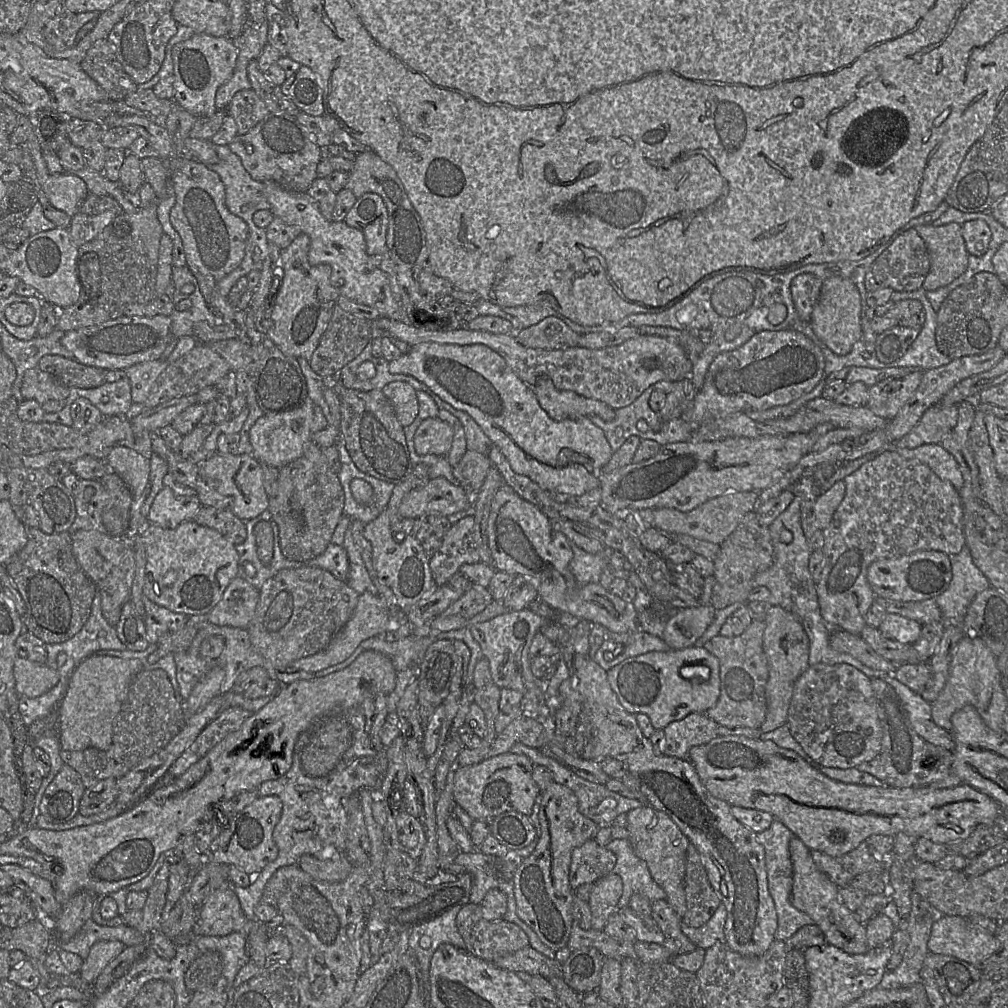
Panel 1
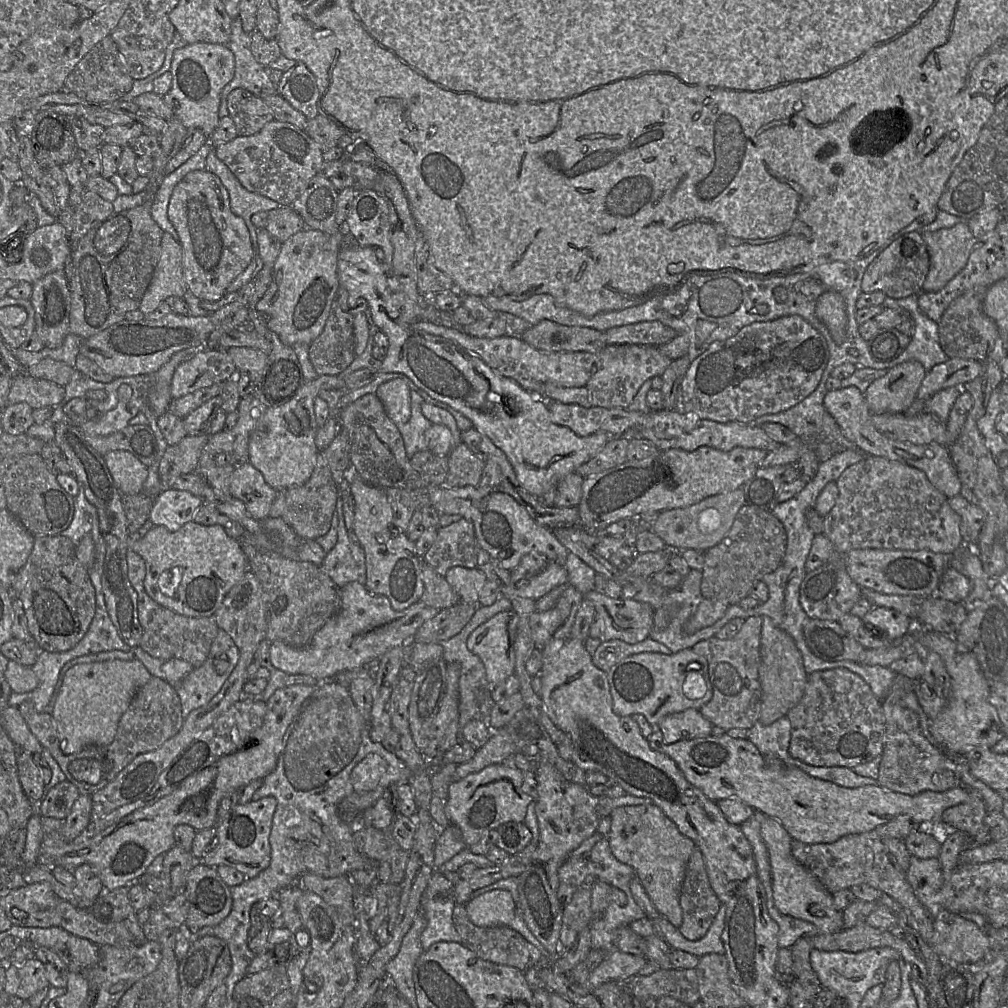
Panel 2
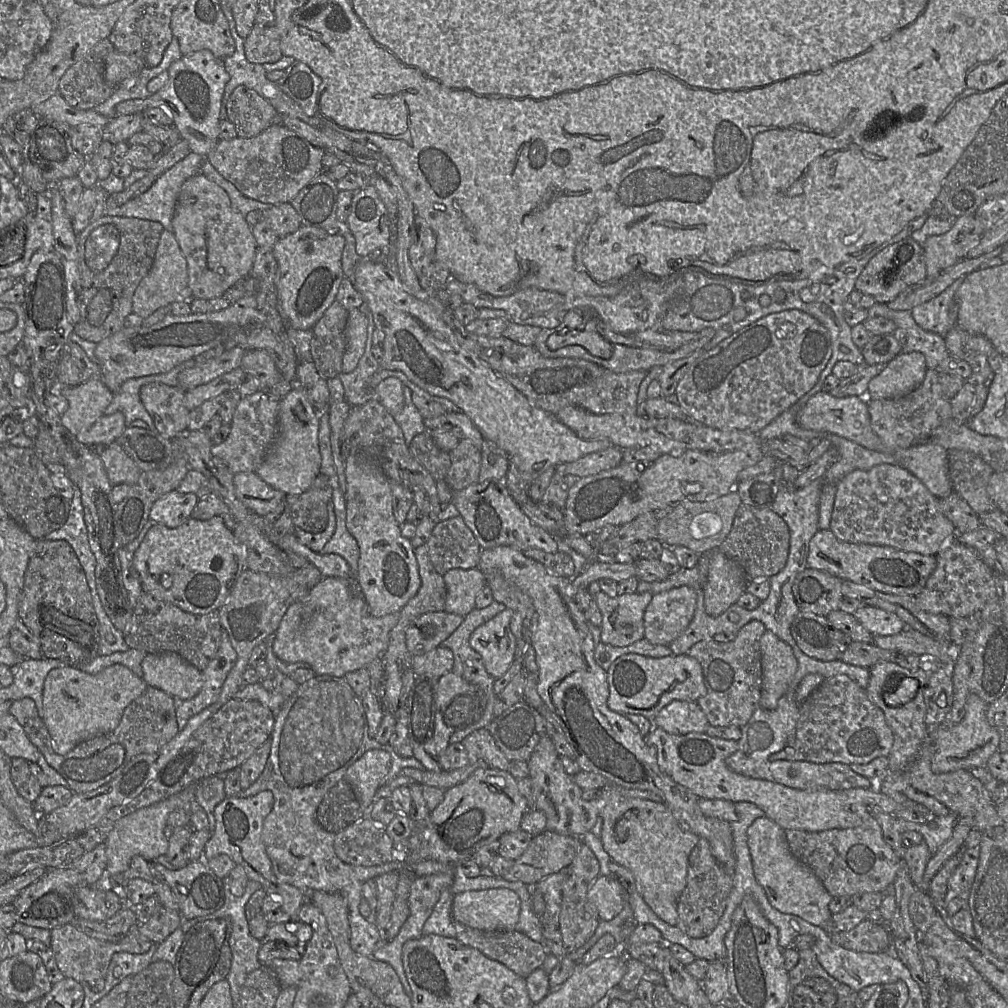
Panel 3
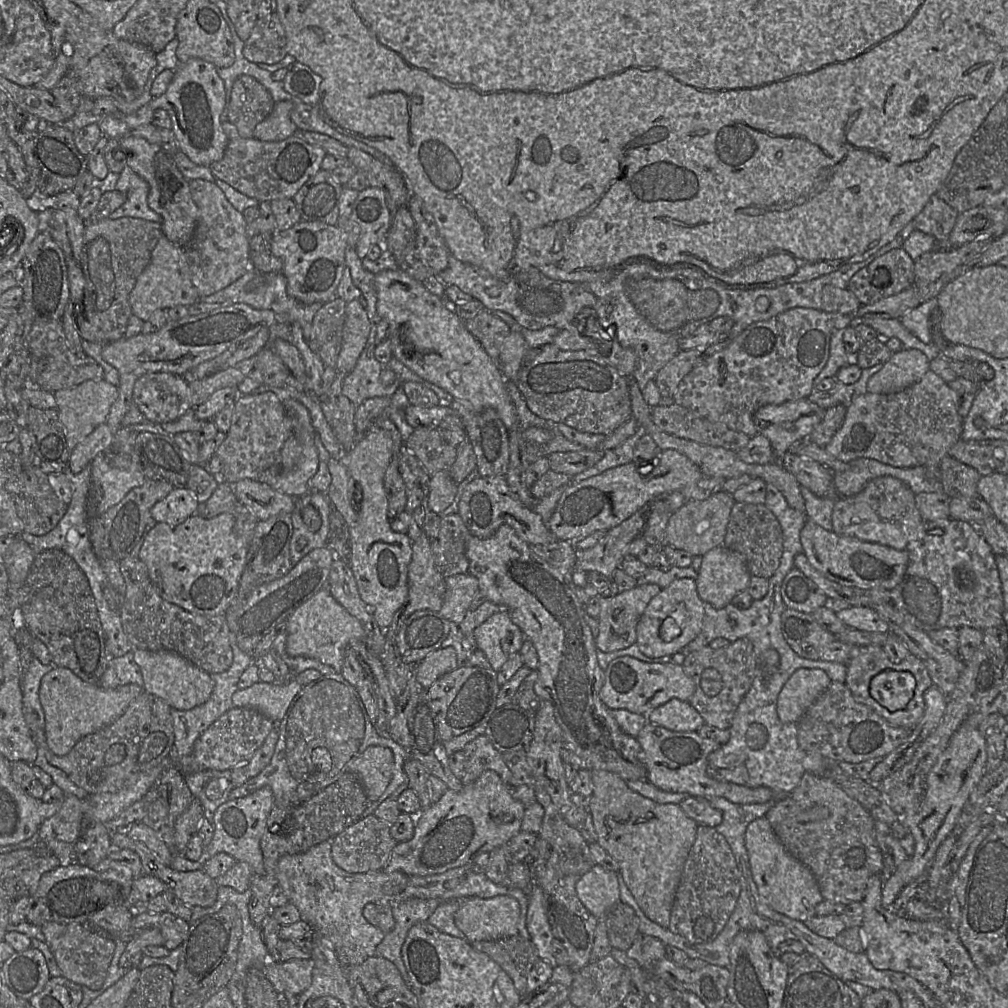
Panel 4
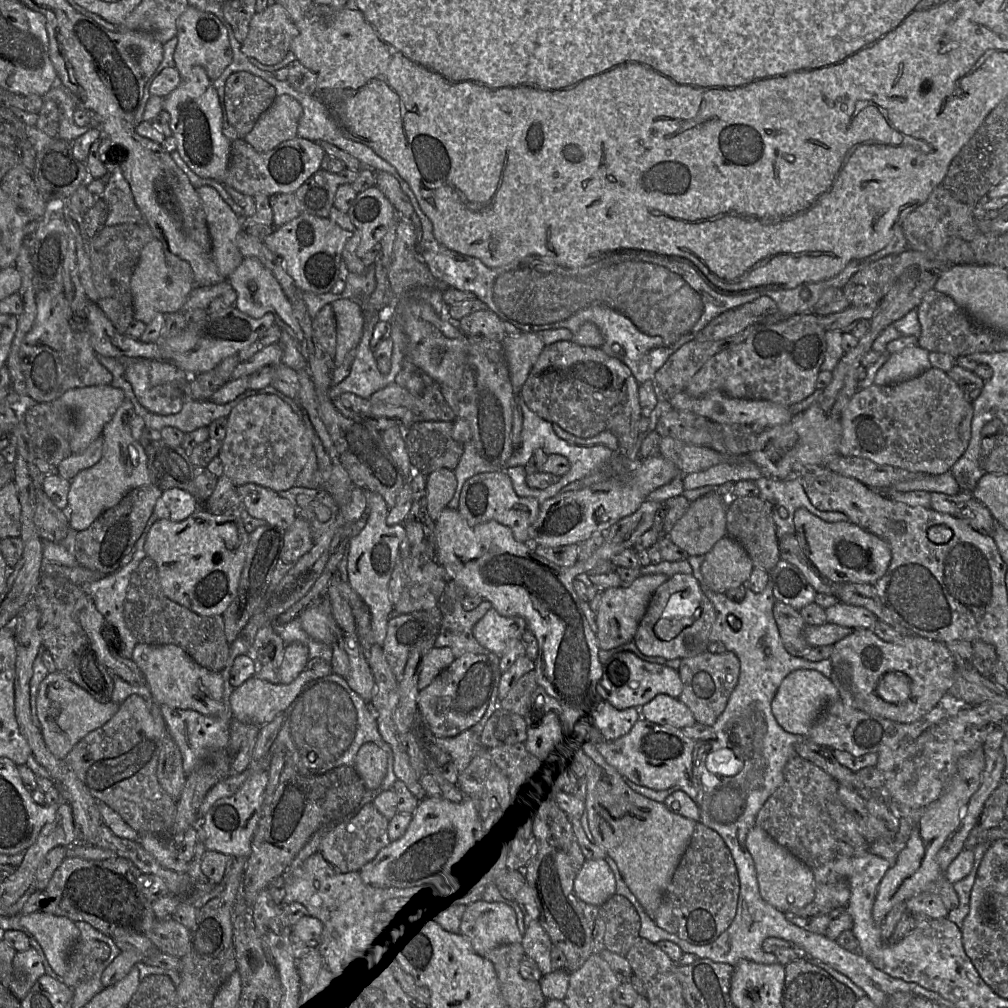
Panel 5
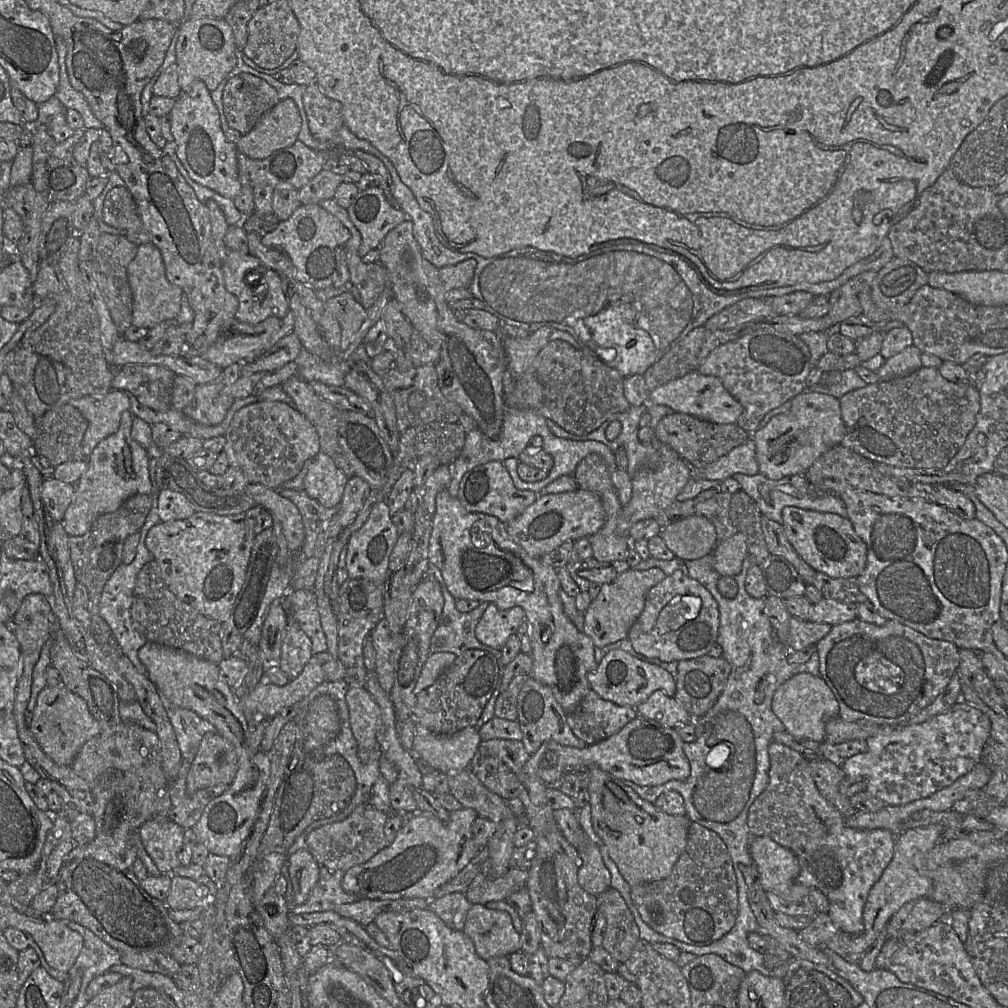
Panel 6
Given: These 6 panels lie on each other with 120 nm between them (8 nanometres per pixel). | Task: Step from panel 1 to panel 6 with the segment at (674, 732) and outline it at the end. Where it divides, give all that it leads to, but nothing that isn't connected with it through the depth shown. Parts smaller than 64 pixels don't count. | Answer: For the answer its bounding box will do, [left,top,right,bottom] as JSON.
[635,690,694,728]

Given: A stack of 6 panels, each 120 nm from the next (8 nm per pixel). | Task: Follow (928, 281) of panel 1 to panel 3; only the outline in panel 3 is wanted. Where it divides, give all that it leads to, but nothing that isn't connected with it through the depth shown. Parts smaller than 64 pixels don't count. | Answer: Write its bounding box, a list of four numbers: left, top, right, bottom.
[922,215,982,278]

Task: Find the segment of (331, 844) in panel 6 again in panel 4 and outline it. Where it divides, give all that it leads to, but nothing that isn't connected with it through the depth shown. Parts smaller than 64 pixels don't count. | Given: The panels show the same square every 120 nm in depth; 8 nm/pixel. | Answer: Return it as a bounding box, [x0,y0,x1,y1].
[331,814,398,873]

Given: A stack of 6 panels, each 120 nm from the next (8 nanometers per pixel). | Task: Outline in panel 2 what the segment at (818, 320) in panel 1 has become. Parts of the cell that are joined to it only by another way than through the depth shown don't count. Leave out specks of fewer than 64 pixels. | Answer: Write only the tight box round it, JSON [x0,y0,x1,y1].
[815,291,848,344]

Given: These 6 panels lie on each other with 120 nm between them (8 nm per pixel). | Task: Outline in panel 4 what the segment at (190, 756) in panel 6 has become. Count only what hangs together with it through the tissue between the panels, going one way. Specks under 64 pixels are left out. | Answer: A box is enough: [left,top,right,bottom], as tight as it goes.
[170,633,255,824]

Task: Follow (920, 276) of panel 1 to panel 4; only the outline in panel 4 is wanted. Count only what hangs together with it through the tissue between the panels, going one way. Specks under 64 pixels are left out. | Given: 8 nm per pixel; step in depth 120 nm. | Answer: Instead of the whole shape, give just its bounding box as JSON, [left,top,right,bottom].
[847,248,914,305]

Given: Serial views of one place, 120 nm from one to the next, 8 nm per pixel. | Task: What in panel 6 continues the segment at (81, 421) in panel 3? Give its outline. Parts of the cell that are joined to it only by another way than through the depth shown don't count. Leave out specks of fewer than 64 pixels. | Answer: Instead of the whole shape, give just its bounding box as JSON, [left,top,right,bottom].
[68,389,130,458]

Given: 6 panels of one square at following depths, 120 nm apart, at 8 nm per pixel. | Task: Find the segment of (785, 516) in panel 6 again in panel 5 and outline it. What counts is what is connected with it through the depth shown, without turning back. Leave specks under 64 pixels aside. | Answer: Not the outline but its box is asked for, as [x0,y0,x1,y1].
[794,508,891,585]

